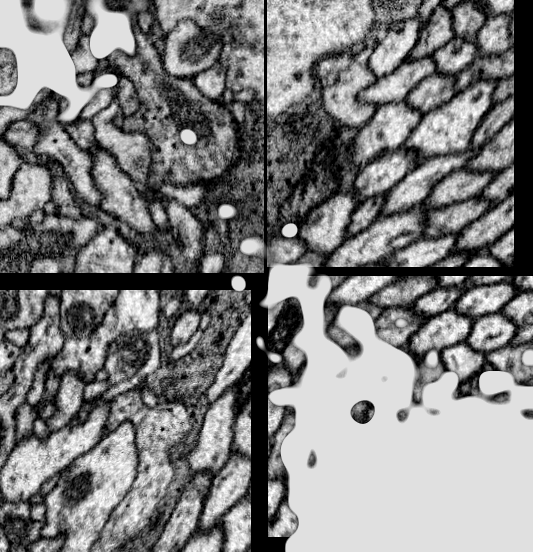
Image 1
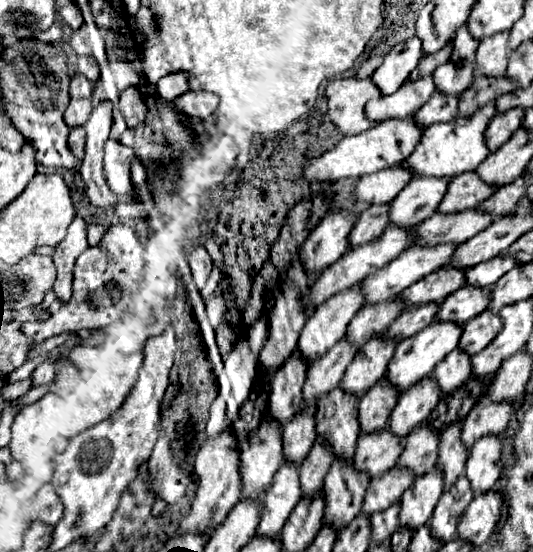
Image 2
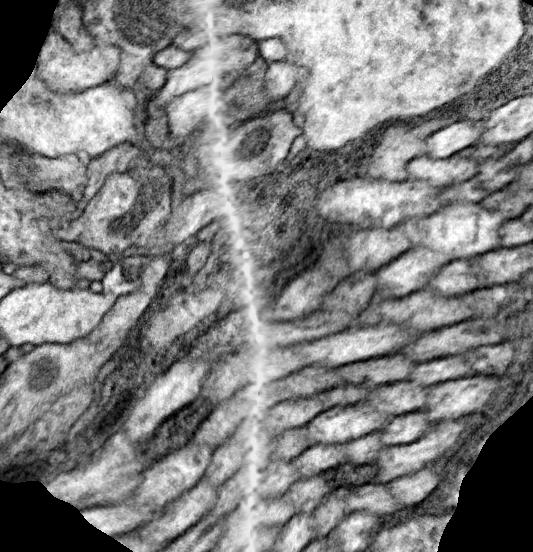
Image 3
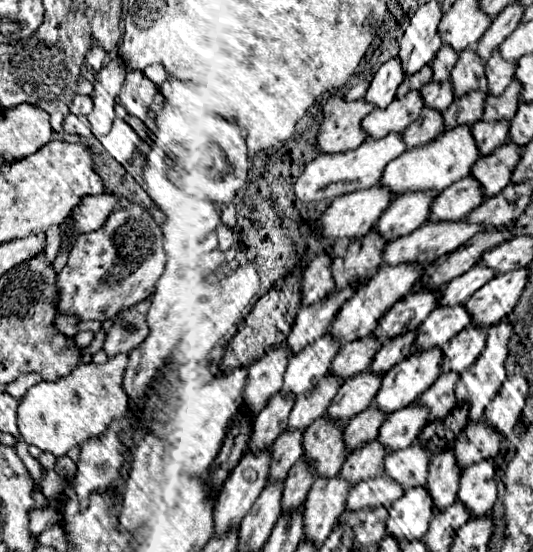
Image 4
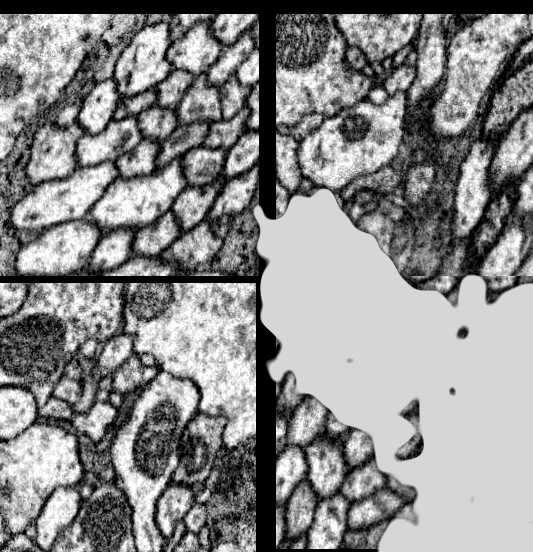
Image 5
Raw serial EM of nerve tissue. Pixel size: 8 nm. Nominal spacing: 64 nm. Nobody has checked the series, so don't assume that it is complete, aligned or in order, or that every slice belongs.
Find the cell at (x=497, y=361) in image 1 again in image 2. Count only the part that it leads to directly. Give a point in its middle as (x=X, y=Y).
(x=512, y=380)

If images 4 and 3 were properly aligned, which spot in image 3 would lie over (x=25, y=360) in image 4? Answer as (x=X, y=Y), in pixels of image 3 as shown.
(x=43, y=259)

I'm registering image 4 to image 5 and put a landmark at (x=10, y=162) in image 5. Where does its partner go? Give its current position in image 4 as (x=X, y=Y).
(x=291, y=139)

